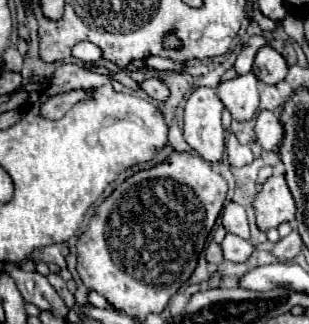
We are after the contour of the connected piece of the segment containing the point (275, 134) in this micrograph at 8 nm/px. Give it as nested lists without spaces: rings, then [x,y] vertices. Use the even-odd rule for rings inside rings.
[[[261,110],[255,118],[255,136],[257,142],[261,144],[263,150],[267,152],[279,152],[279,144],[281,144],[281,136],[285,134],[285,130],[281,128],[281,120],[275,112],[269,110]]]

